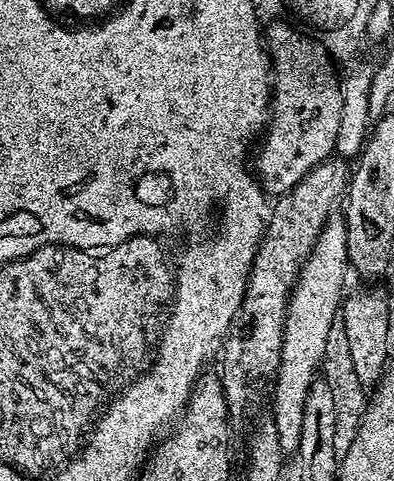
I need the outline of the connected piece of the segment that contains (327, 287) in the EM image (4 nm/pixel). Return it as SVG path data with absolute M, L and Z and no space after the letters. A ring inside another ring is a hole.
M330 216L326 220L326 224L322 229L320 236L318 237L317 243L315 243L312 254L309 255L307 261L301 267L300 273L297 275L295 285L292 287L289 295L288 306L286 308L285 318L285 331L282 332L282 348L281 348L281 359L279 360L278 370L275 375L275 381L272 383L273 386L273 415L271 415L271 421L275 426L276 432L278 432L278 440L281 445L282 452L285 456L296 455L297 449L299 448L299 440L303 436L303 404L307 404L307 392L313 387L315 379L318 377L317 369L321 366L321 361L325 358L325 349L329 346L329 333L333 330L333 322L338 321L339 311L343 305L343 293L341 289L345 286L345 273L350 273L351 267L349 264L349 257L347 256L347 228L345 227L345 219L341 216Z

